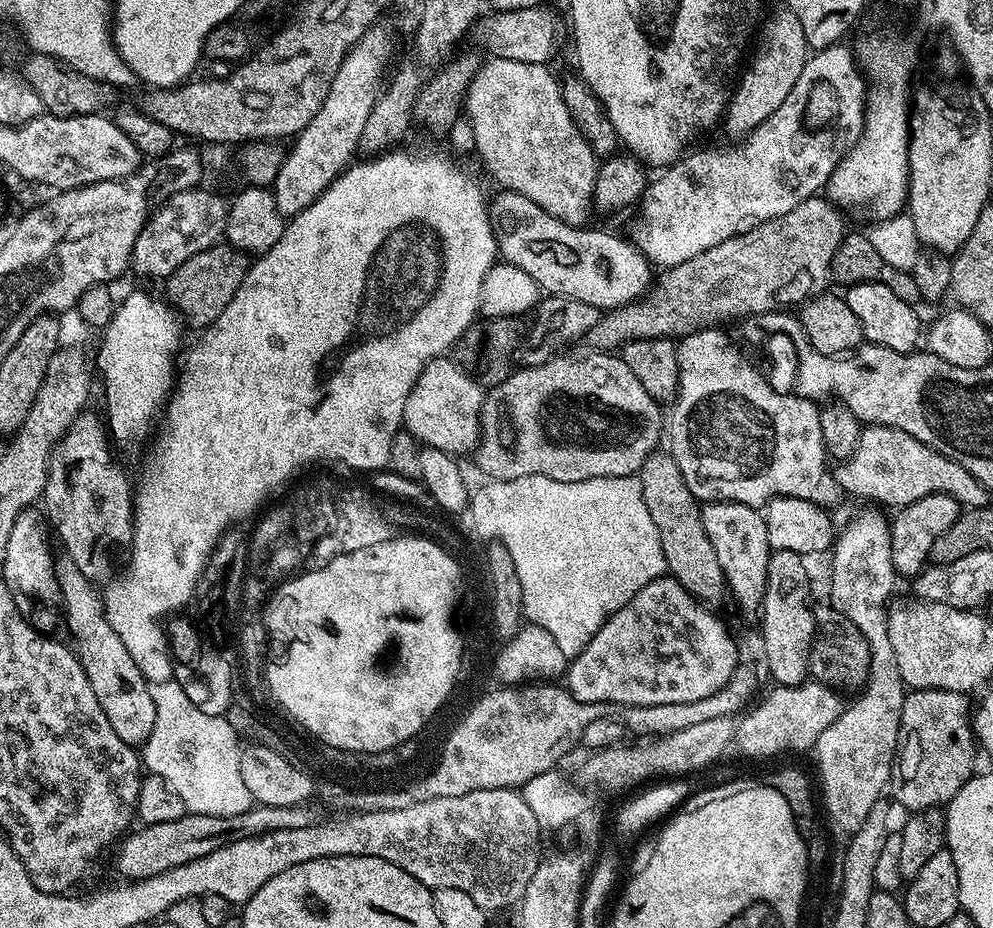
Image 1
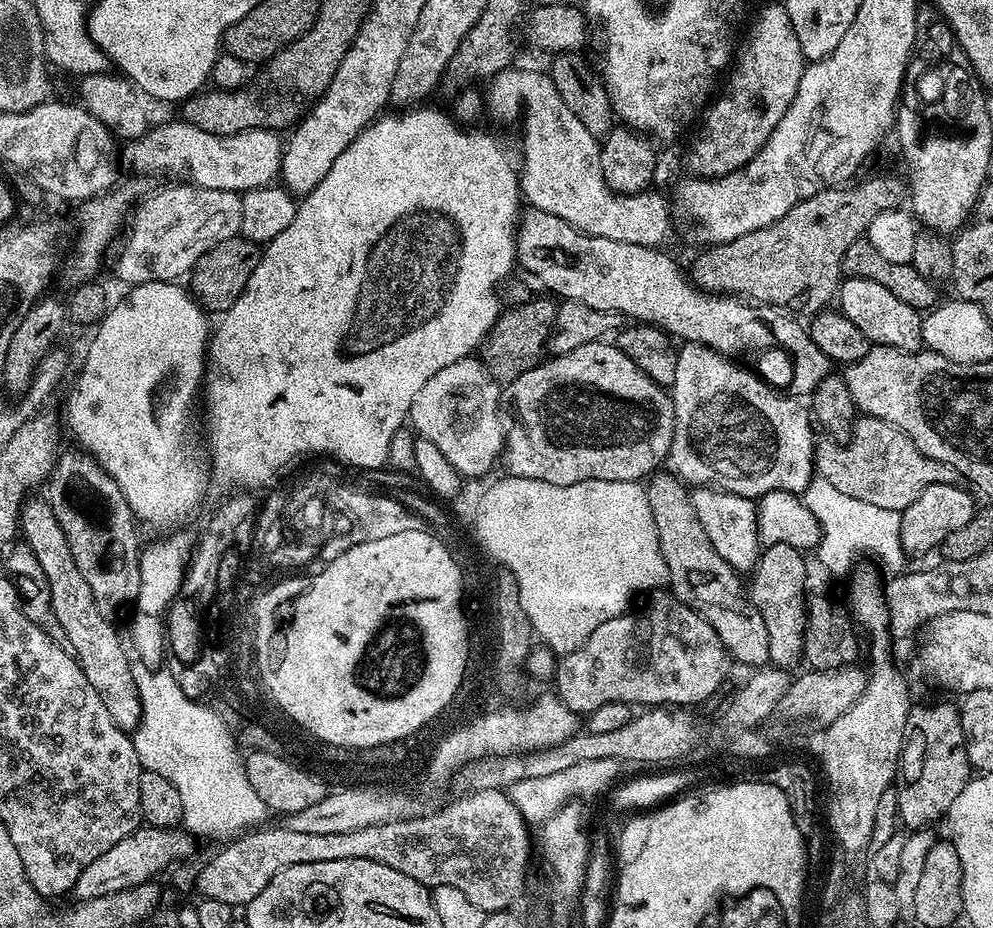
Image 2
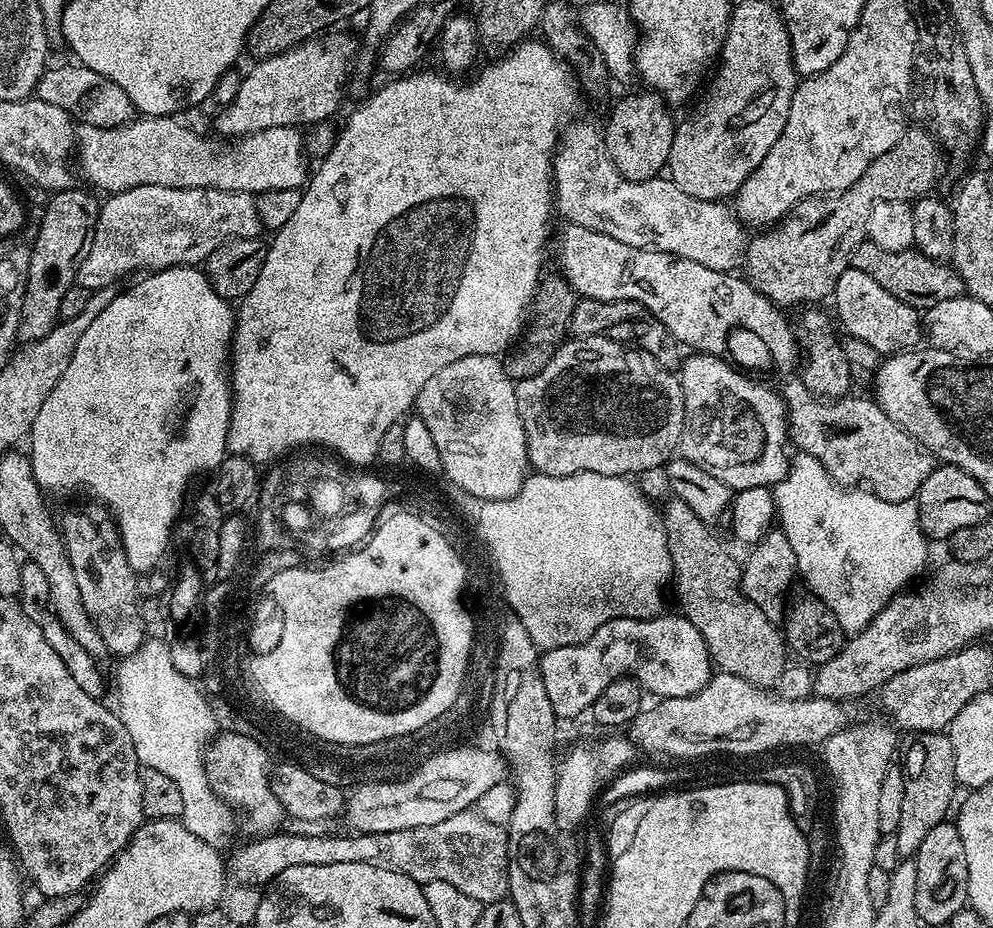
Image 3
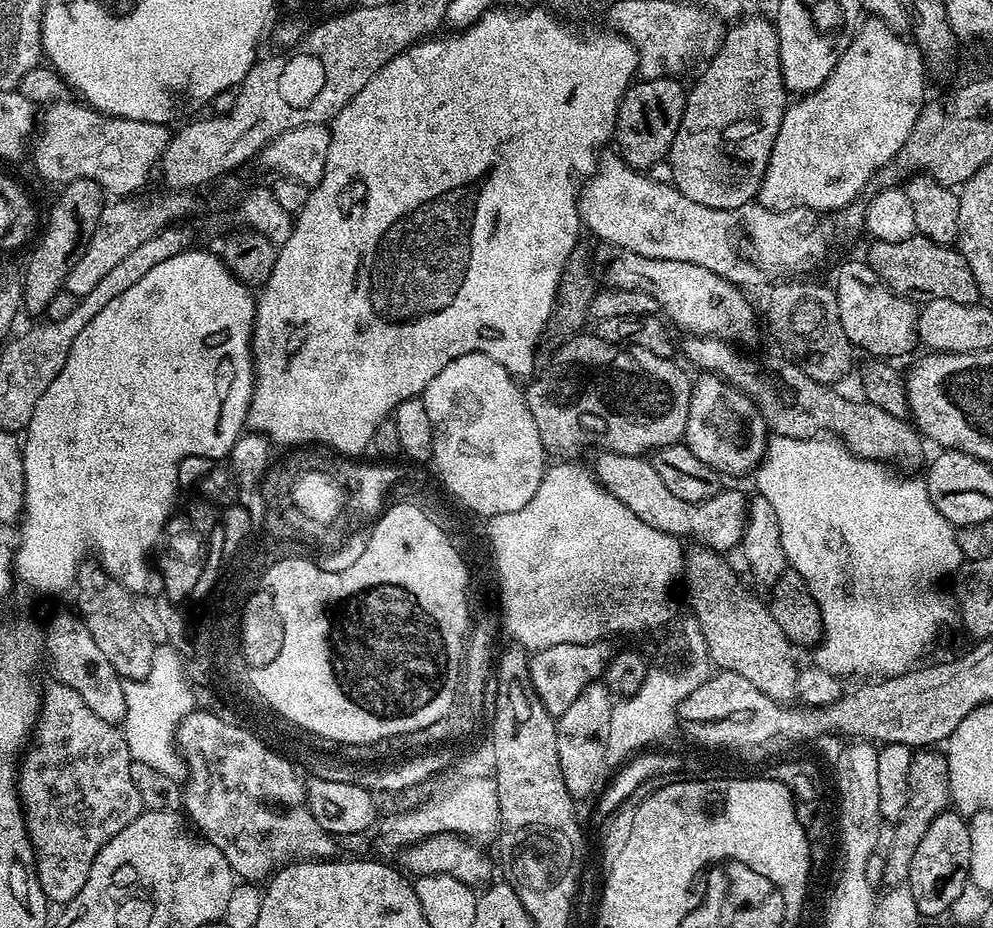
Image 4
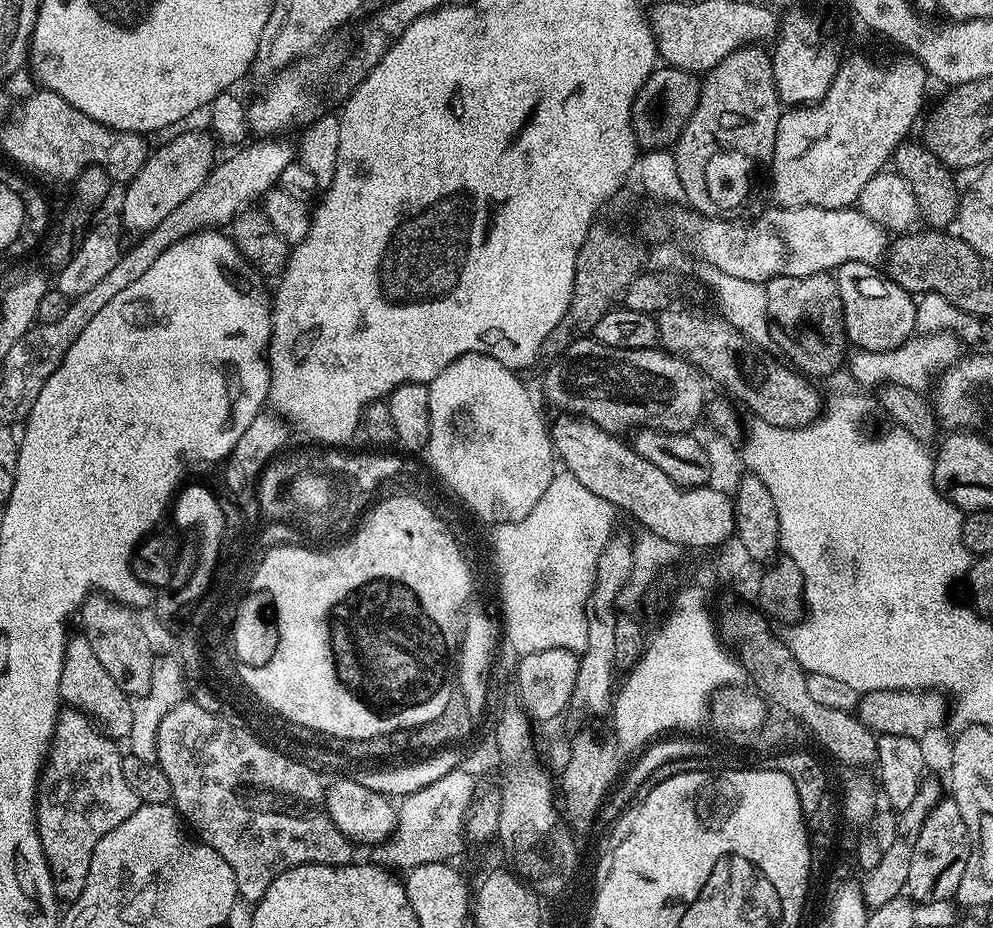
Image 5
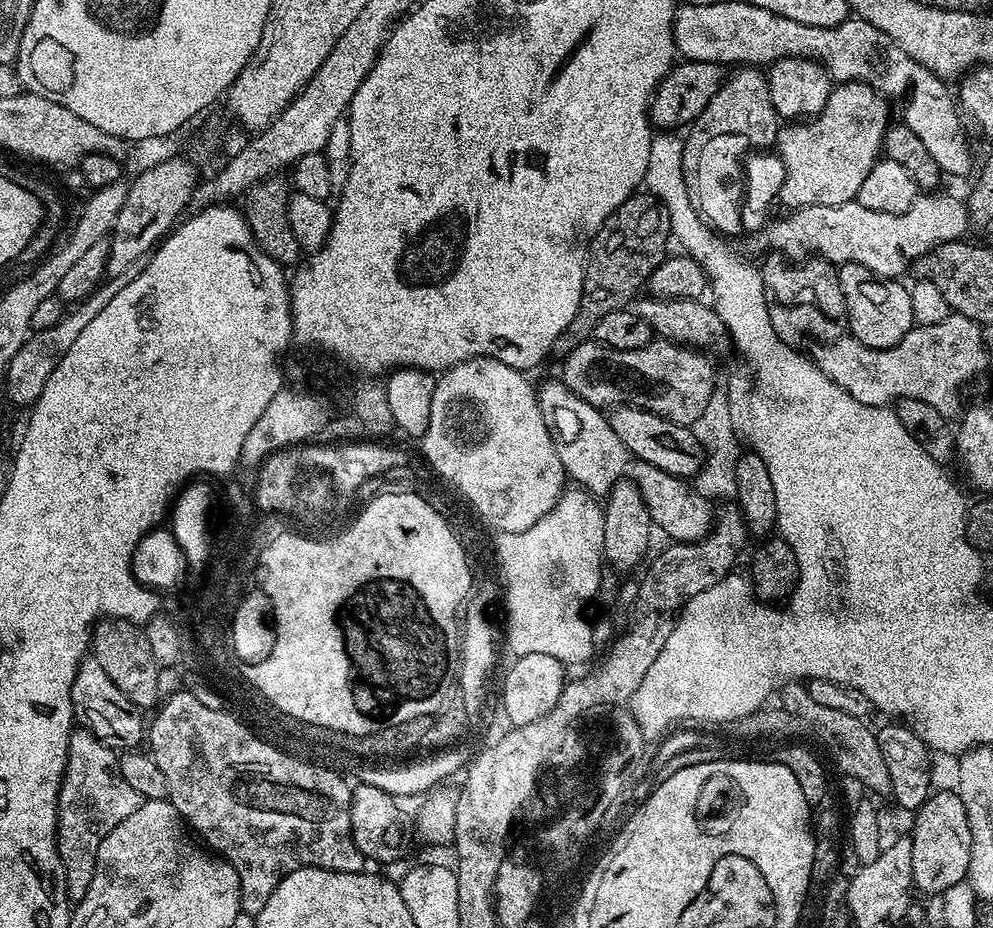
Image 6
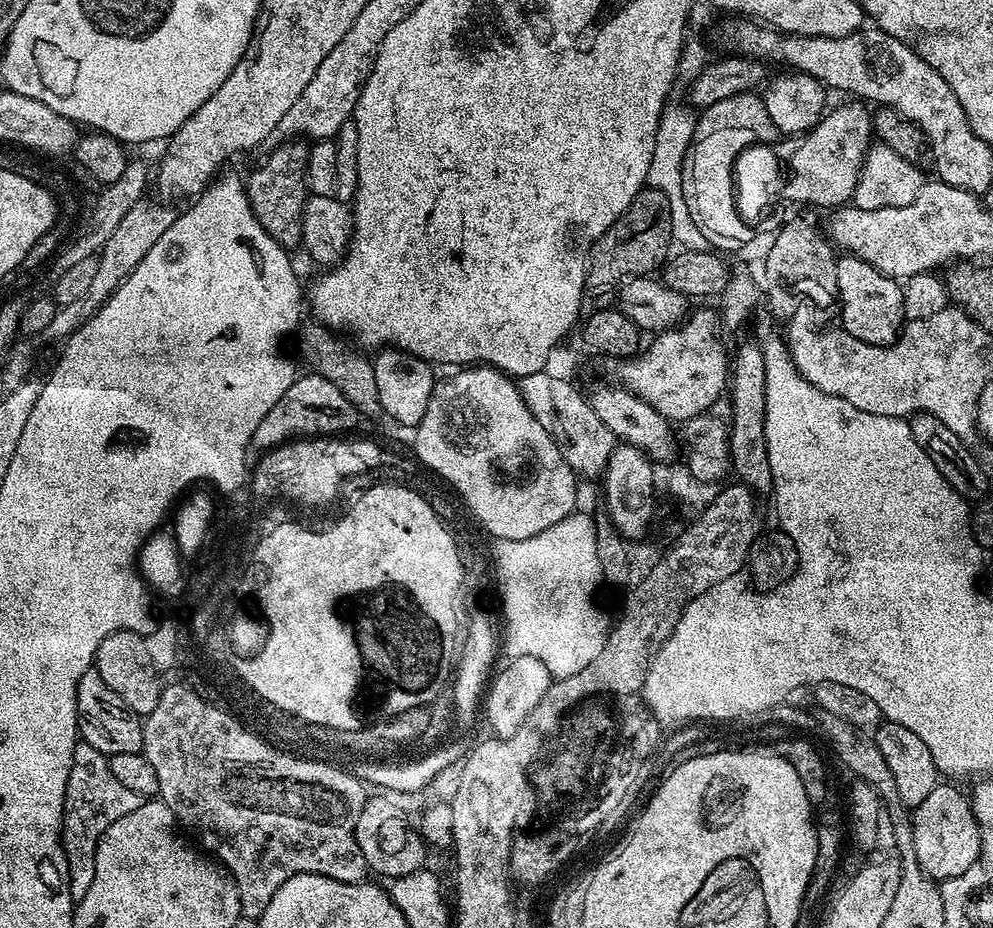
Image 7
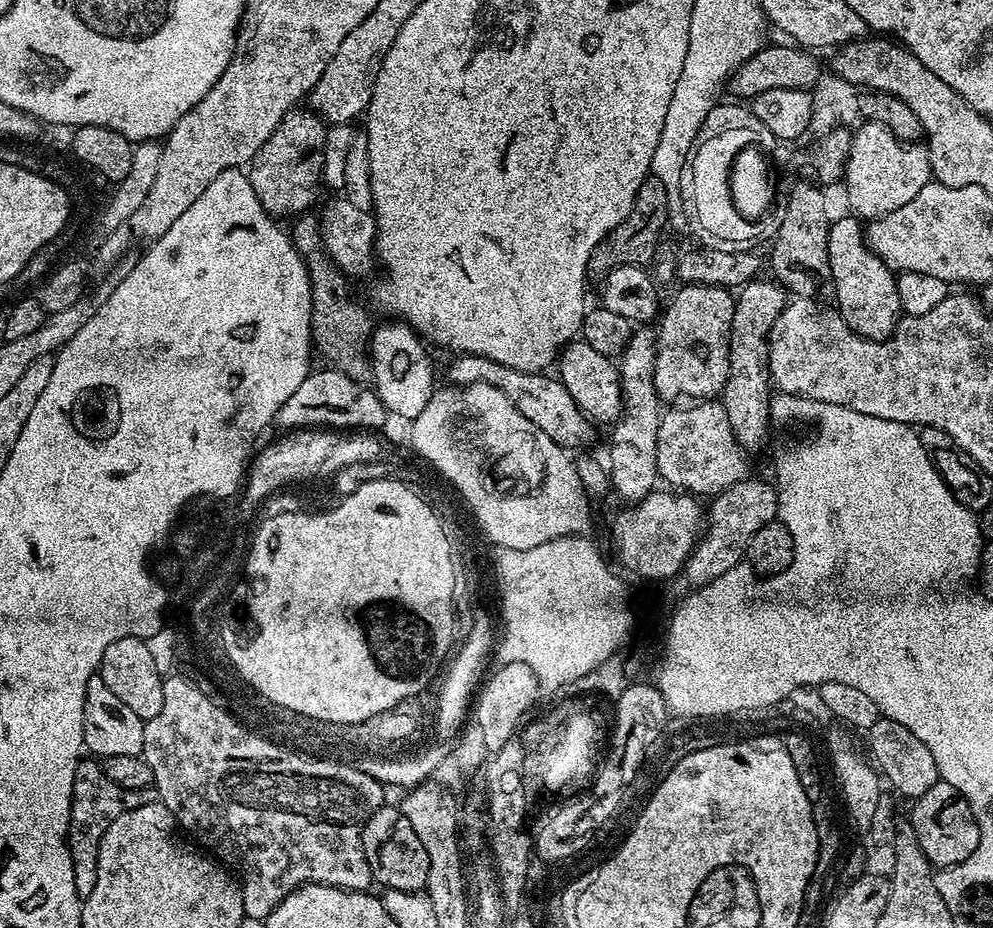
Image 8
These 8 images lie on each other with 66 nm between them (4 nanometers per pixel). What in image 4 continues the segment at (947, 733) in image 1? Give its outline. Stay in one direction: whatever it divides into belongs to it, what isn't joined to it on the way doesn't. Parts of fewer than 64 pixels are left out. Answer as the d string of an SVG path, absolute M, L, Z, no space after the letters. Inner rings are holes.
M920 750L912 757L912 765L910 766L910 790L904 798L904 809L902 810L902 818L895 821L891 825L892 841L884 856L884 884L888 886L900 886L905 883L910 874L910 862L914 858L914 854L918 851L918 846L922 842L922 837L926 834L926 830L930 826L930 822L934 822L934 818L938 818L938 814L942 814L949 807L952 795L950 794L950 778L948 777L948 761L943 755L940 756L936 750Z

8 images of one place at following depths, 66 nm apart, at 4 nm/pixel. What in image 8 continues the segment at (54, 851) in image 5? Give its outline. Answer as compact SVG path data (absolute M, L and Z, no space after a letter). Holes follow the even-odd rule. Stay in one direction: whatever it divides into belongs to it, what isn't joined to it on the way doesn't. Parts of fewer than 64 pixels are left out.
M81 759L74 774L68 823L68 849L74 866L74 890L78 890L81 898L88 896L90 890L94 890L94 882L98 879L98 850L102 834L106 834L110 822L114 822L114 818L118 818L118 814L126 810L134 810L143 804L154 804L157 800L155 787L142 790L120 788L114 782L110 782L110 778L106 778L103 767L95 759Z

